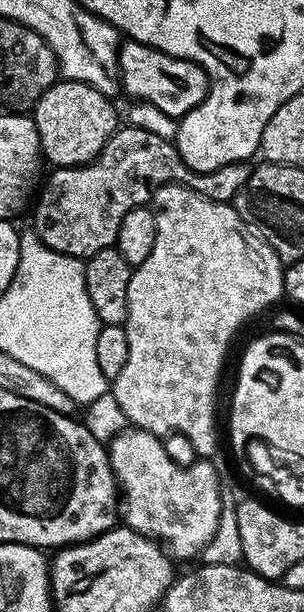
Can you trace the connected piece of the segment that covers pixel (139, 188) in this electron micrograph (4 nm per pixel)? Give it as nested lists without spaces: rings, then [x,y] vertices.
[[[121,125],[110,136],[106,148],[102,148],[95,160],[87,166],[61,166],[51,171],[53,174],[43,179],[34,198],[31,229],[42,244],[54,248],[54,252],[69,254],[72,258],[87,260],[93,258],[102,248],[115,246],[118,228],[122,228],[122,216],[139,206],[148,206],[159,186],[185,186],[215,202],[231,203],[242,192],[246,180],[250,180],[253,167],[248,162],[231,162],[210,172],[191,170],[180,158],[175,141],[163,138],[144,126]]]

